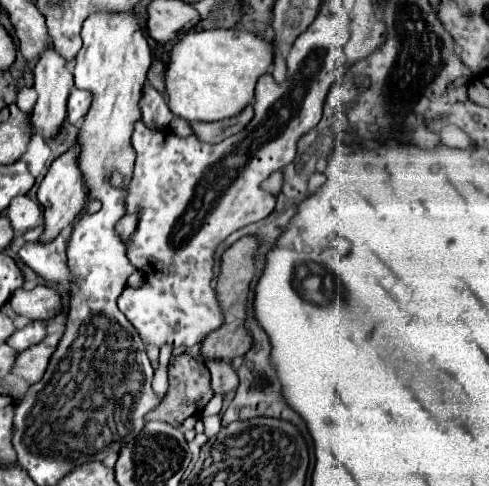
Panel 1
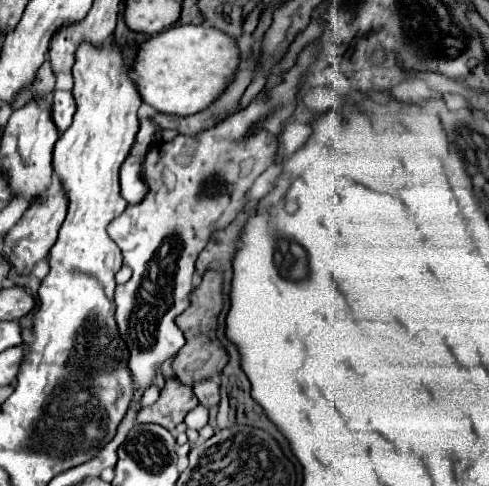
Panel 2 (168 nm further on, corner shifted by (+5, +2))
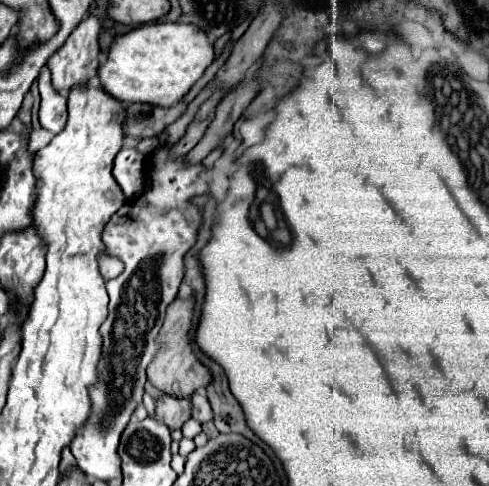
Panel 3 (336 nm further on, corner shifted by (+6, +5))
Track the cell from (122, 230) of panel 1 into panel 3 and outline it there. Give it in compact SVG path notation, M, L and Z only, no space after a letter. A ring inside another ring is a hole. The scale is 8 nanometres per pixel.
M134 145L124 147L114 159L114 179L120 185L126 199L136 199L144 191L146 179L146 161L144 155L138 153Z

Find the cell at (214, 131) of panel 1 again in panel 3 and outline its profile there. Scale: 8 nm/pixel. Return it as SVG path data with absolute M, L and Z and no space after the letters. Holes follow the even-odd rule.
M126 103L128 119L124 123L124 133L144 139L160 135L168 125L172 125L186 111L186 103L174 107L156 107L148 103Z

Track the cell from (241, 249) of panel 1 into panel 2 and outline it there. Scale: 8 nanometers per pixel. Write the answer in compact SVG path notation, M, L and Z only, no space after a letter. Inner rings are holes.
M207 270L203 276L203 282L191 292L191 304L189 308L179 314L175 318L177 326L183 330L185 334L185 346L177 352L177 356L173 358L173 372L175 378L185 384L185 386L193 386L195 382L207 380L215 374L219 374L225 368L227 362L227 352L221 348L215 330L217 330L217 316L221 312L223 306L223 298L221 298L221 274L215 270Z

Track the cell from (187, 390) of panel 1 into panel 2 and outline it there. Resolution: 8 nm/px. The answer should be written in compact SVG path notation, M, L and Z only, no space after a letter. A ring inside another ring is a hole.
M177 378L167 380L165 388L159 394L159 400L149 406L139 410L137 414L137 422L153 422L153 424L161 424L167 430L173 430L177 424L183 422L183 418L187 416L187 412L191 412L197 406L197 396L193 394L193 388L181 386L181 382L177 382Z

